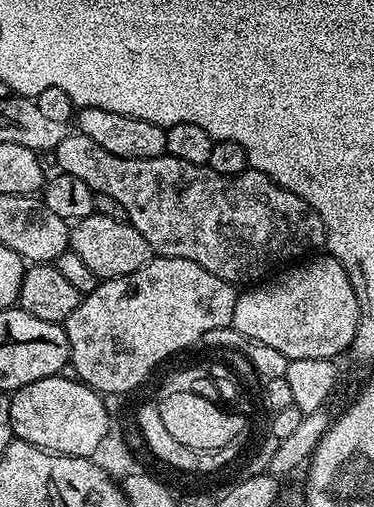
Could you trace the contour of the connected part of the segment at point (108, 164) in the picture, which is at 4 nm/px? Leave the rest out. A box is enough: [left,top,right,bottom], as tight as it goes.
[55,131,325,287]

